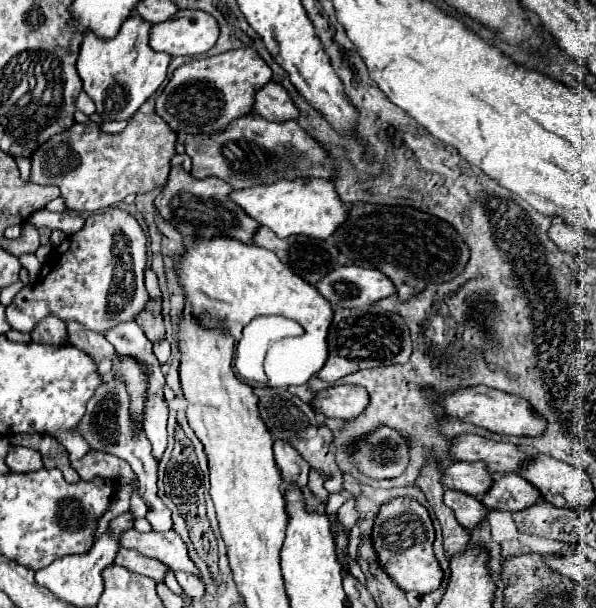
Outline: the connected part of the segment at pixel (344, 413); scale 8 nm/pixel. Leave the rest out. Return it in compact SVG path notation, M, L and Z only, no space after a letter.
M331 386L313 398L311 406L325 414L327 418L341 418L341 420L353 420L353 416L359 416L369 404L369 394L361 386Z

